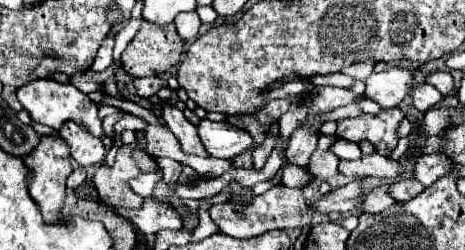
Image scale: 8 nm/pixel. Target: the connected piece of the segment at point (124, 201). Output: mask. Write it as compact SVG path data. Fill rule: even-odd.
M122 145L116 153L116 161L112 167L100 165L94 173L94 185L98 189L100 201L110 207L130 207L138 209L142 199L126 187L126 181L138 177L142 171L136 167L132 159L132 151L136 145Z

